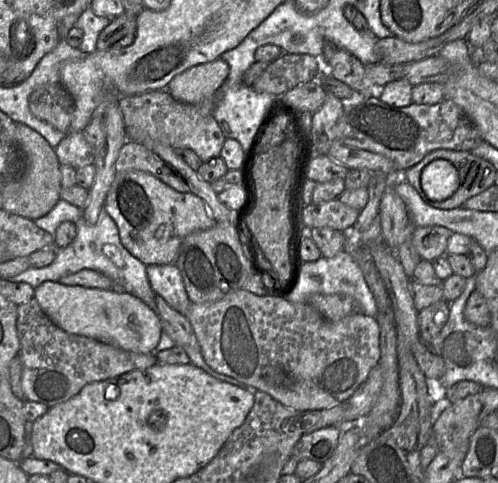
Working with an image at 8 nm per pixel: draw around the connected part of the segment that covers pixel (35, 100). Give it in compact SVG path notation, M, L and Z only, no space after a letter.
M60 82L49 83L33 91L29 97L29 108L38 119L66 135L70 132L75 102Z

